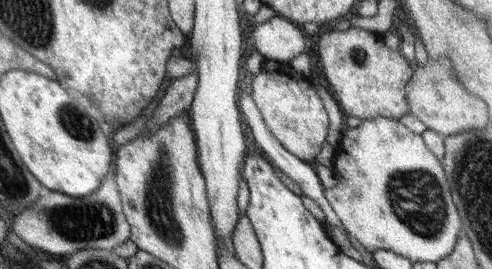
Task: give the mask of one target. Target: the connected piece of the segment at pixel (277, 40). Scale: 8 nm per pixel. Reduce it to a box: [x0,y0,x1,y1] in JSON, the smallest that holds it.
[253,16,306,62]

